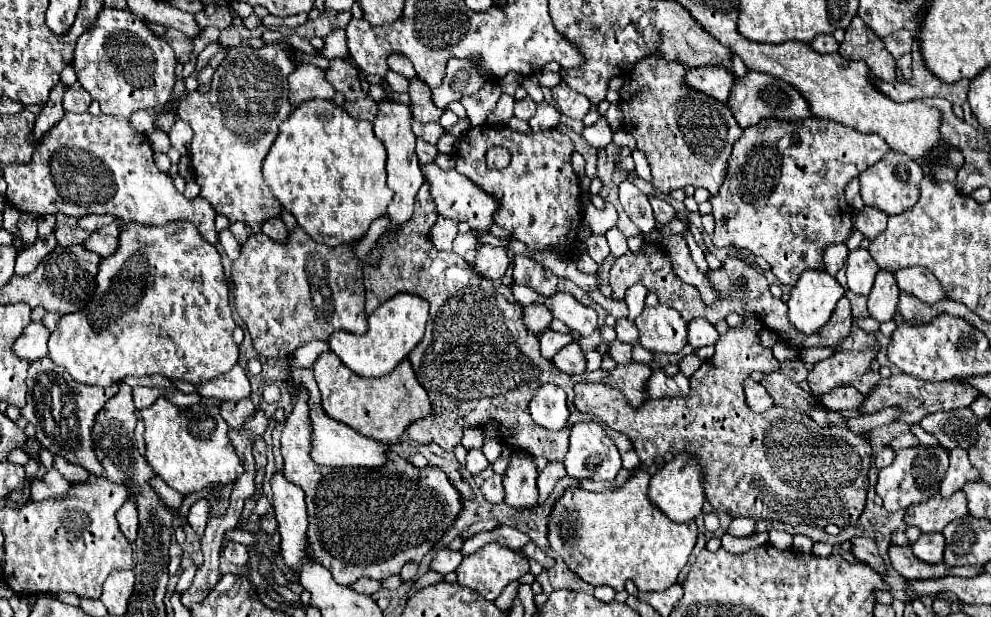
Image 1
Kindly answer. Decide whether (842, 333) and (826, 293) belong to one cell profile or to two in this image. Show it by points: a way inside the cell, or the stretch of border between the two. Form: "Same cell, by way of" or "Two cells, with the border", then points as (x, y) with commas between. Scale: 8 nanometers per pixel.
Two cells, with the border (820, 333), (821, 328), (829, 321), (829, 318), (832, 316), (832, 313), (834, 313), (838, 301), (842, 299), (842, 297), (846, 296)

